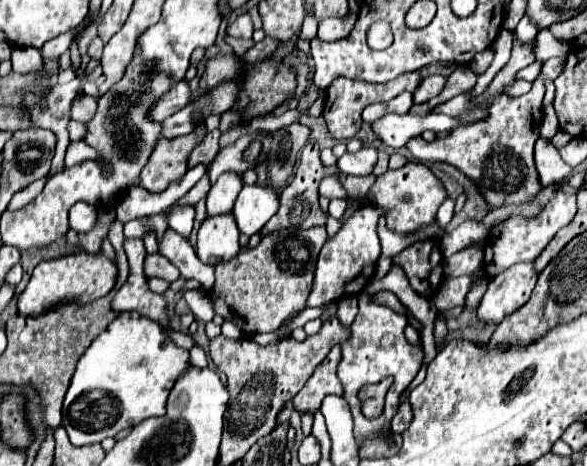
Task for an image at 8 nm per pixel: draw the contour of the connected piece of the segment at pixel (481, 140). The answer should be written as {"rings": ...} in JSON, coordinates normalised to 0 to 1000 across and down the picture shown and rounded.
{"rings":[[[954,122],[934,127],[896,204],[845,204],[835,225],[831,255],[818,255],[818,264],[794,264],[790,273],[780,273],[760,294],[746,294],[739,303],[719,303],[712,290],[712,298],[698,298],[692,307],[692,320],[719,350],[753,345],[784,363],[797,384],[811,393],[835,453],[869,436],[882,440],[906,431],[923,410],[923,393],[910,354],[910,307],[920,290],[923,242],[917,238],[923,238],[923,208],[930,200],[927,178],[934,170],[944,174],[957,157],[961,135],[964,131]]]}

